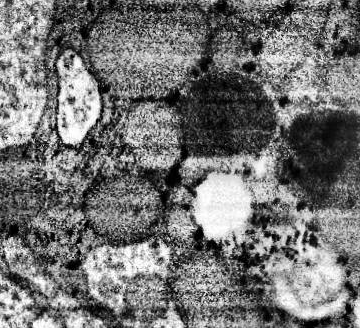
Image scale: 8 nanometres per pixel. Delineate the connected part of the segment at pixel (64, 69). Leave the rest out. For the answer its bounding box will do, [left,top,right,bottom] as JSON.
[57,48,103,148]

